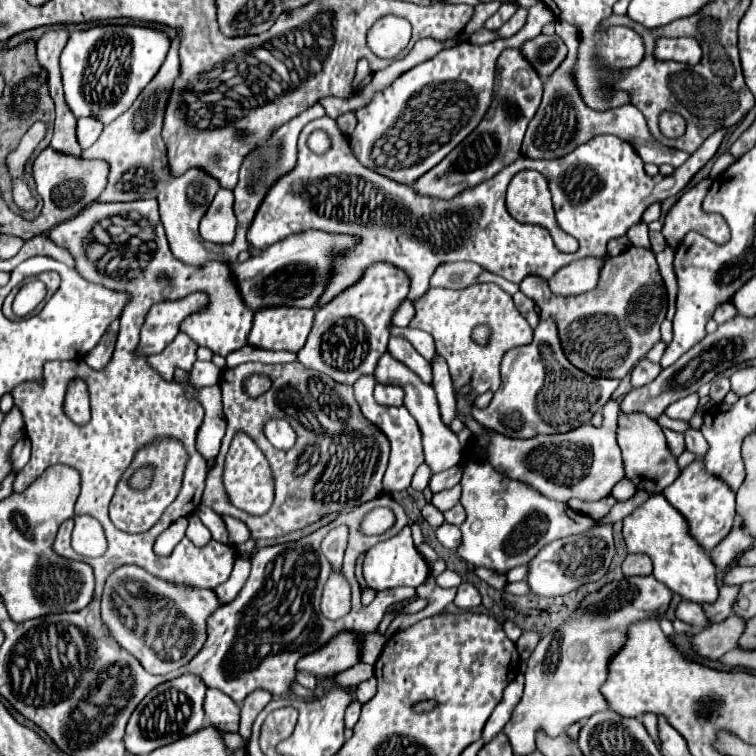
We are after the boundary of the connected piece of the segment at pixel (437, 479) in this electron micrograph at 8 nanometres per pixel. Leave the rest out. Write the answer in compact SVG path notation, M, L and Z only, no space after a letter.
M455 466L447 472L441 472L441 474L433 474L431 476L431 482L429 482L429 488L433 494L441 492L441 490L447 490L447 488L453 488L455 484L461 482L461 468Z

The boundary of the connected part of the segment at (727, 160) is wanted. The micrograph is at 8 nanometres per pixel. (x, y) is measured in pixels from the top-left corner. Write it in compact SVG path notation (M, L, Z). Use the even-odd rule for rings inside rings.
M725 152L723 155L721 155L715 164L713 165L711 172L710 172L710 178L717 179L723 172L732 165L736 159L728 152Z

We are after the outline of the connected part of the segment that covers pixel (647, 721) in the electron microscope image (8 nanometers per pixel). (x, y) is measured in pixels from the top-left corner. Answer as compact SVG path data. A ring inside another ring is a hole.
M645 714L643 718L643 725L645 726L649 735L653 738L655 744L659 747L659 738L658 738L658 720L655 714Z

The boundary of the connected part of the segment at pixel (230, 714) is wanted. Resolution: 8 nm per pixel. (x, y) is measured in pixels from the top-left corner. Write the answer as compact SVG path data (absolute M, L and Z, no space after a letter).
M207 690L205 696L205 716L207 724L219 732L239 730L239 704L217 690Z

